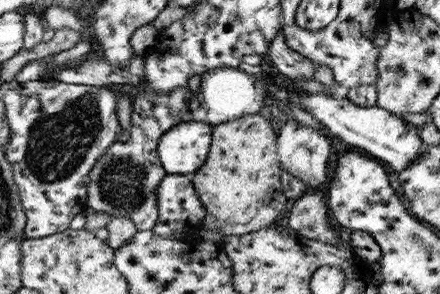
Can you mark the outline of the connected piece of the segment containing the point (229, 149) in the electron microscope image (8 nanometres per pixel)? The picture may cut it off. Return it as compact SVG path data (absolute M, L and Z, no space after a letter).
M258 113L246 115L233 121L217 124L213 127L212 148L205 164L191 175L193 186L197 189L205 207L202 224L210 230L217 230L223 236L242 236L268 227L276 220L280 210L286 204L286 195L281 182L284 170L280 170L280 154L276 154L276 132L272 124L258 116Z

